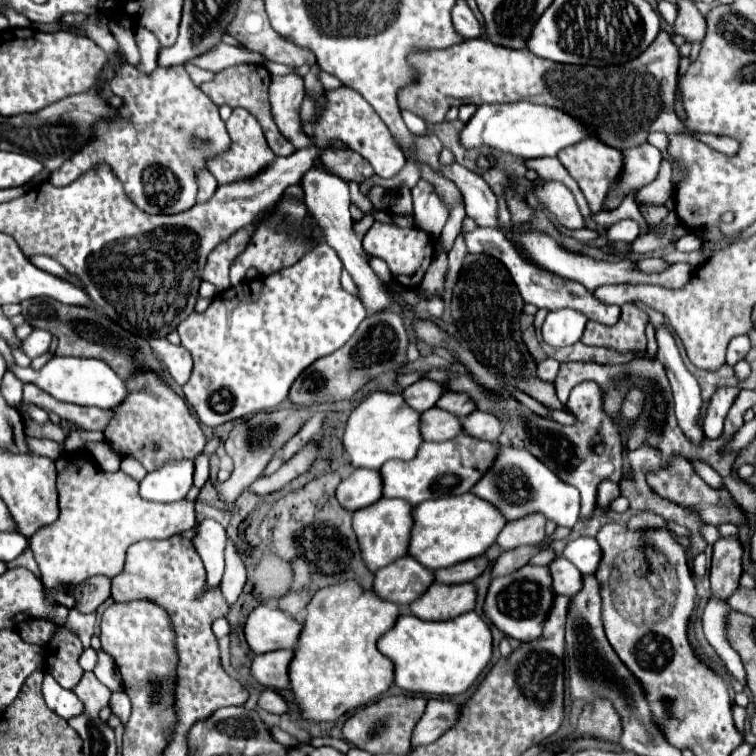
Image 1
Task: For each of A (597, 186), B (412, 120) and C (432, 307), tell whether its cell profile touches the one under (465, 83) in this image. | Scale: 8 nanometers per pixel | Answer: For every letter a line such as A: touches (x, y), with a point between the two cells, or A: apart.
A: touches (608, 144)
B: touches (416, 114)
C: apart

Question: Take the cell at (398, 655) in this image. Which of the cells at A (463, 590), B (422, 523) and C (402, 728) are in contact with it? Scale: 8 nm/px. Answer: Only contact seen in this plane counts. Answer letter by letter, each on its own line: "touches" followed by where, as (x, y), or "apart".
A: touches (436, 620)
B: apart
C: touches (415, 694)

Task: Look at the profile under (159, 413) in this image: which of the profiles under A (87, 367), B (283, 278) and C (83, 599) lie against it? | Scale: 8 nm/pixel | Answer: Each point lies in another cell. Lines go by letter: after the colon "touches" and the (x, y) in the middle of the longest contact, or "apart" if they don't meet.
A: touches (125, 397)
B: touches (192, 411)
C: apart

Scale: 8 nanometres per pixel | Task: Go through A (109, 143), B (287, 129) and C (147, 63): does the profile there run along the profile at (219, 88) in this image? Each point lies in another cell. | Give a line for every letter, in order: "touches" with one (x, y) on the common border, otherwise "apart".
A: touches (208, 97)
B: touches (273, 119)
C: apart

